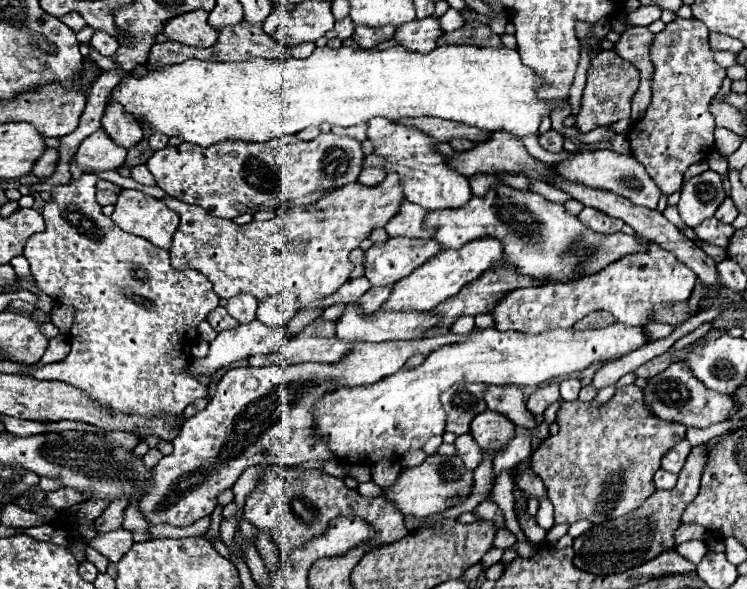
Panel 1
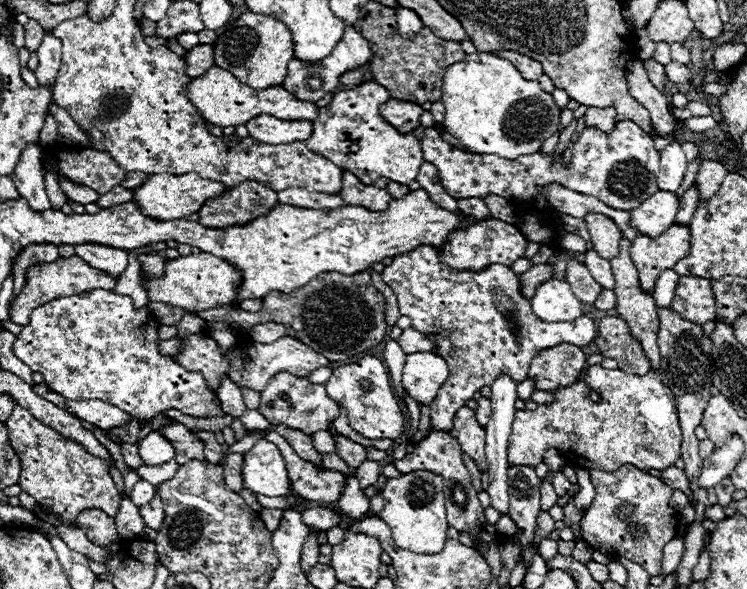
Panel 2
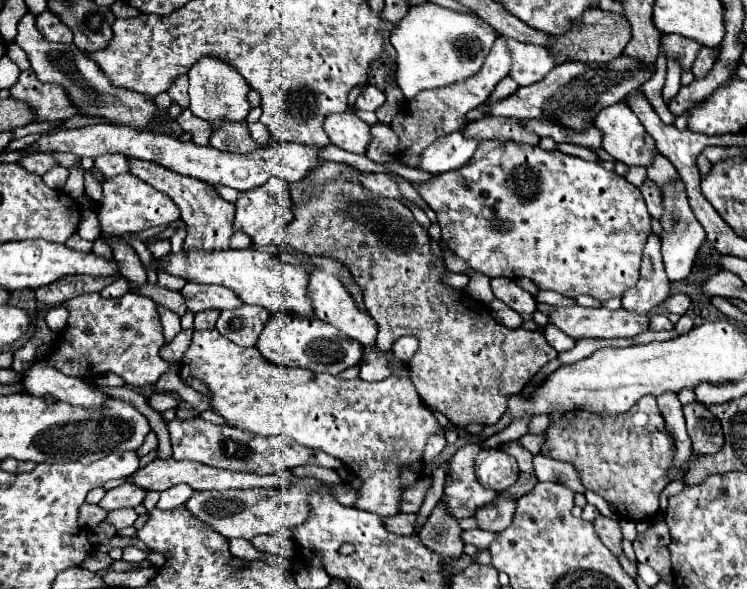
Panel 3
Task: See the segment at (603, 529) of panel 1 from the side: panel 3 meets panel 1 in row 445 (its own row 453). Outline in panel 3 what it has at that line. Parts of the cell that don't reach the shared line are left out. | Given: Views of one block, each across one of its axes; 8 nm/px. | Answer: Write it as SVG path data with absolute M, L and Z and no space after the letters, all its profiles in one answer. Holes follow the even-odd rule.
M698 402L684 406L684 418L692 448L700 454L716 454L724 446L722 424L712 412Z

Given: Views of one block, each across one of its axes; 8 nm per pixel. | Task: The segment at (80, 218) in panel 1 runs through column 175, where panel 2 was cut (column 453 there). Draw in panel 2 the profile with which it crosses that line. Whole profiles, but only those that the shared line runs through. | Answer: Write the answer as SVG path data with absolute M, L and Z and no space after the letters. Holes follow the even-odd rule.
M418 246L392 258L382 280L394 290L400 314L412 320L412 328L422 332L436 346L434 354L440 354L450 366L450 376L430 406L434 430L450 432L456 410L474 392L492 386L500 374L522 382L540 350L558 344L586 346L596 338L596 324L588 316L574 322L542 322L520 290L520 274L504 264L490 264L480 272L454 270L438 260L436 248Z

